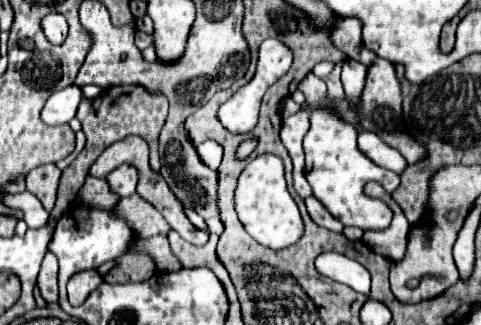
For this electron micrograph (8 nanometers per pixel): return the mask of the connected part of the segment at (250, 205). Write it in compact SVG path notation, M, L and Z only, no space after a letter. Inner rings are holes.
M262 154L246 164L242 174L238 176L234 192L234 208L246 232L262 246L286 248L298 242L304 232L298 206L286 188L282 160L274 154Z

